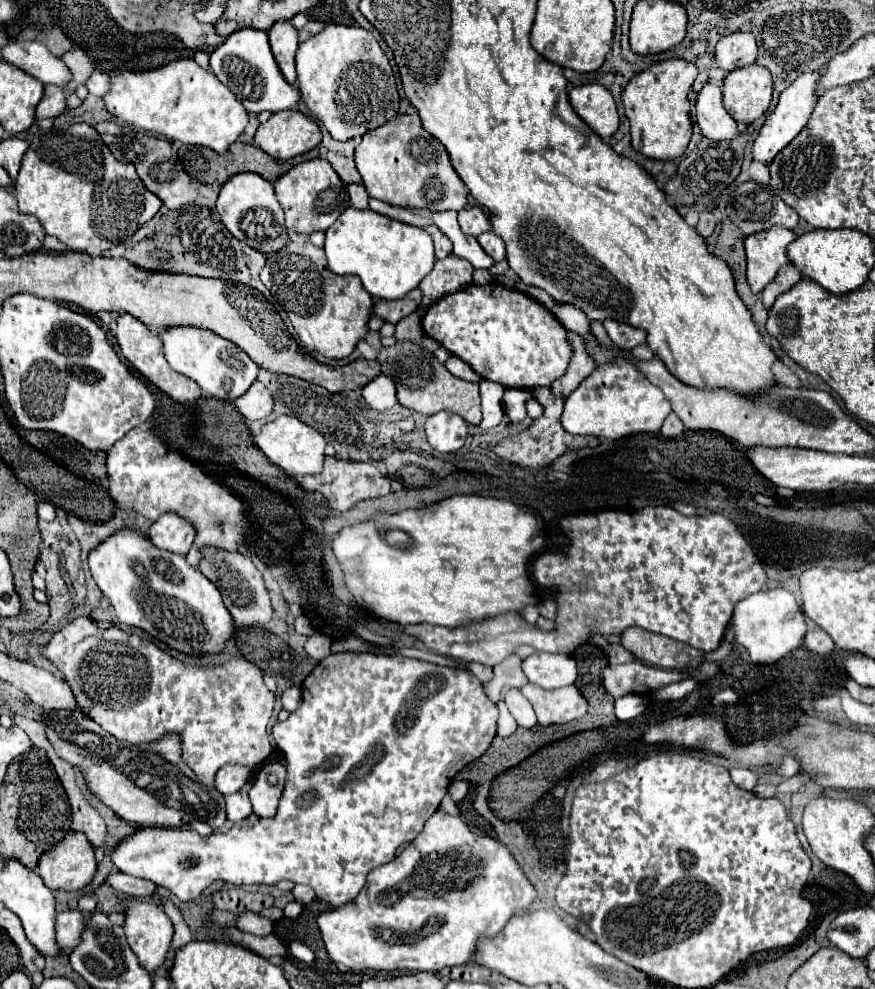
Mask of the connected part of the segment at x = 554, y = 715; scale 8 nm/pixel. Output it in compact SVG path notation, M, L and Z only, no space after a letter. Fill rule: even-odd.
M525 684L521 688L525 698L533 704L537 722L547 724L565 724L587 714L589 702L577 690L577 686L567 686L559 690L545 690L535 684Z

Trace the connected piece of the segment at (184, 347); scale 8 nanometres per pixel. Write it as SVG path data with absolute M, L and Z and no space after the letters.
M173 328L159 334L165 346L165 356L169 366L175 372L181 372L183 376L189 376L199 384L199 388L219 400L237 400L241 394L245 394L251 384L257 380L259 366L243 352L237 350L231 342L225 338L213 336L209 330L197 330L197 328Z

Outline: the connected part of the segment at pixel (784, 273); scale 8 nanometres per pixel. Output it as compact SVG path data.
M793 264L783 266L783 268L777 272L777 276L773 278L773 282L769 282L767 288L761 292L761 302L763 302L763 306L769 310L769 308L773 306L773 302L775 302L775 298L777 298L779 294L791 290L801 278L803 278L801 272L799 272Z

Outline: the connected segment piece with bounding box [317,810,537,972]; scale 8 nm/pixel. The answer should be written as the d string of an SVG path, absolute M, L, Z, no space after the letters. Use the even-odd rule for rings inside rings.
M437 810L425 822L421 834L393 862L369 872L367 886L357 900L331 912L323 912L317 918L317 924L329 956L355 972L389 972L405 968L413 972L437 972L445 966L469 964L477 952L477 942L481 938L497 936L509 918L529 908L535 898L535 886L501 840L487 832L475 832L461 818Z

